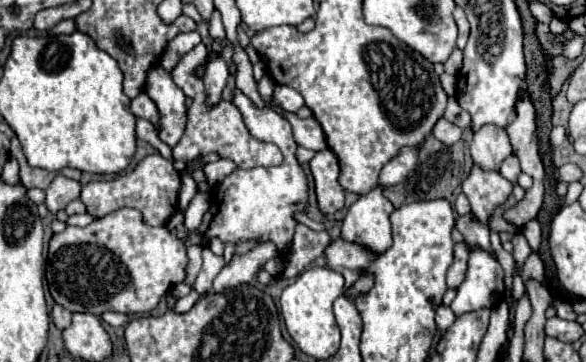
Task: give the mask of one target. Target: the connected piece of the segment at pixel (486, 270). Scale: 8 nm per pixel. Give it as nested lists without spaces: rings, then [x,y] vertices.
[[[470,247],[468,271],[464,283],[452,301],[454,315],[478,311],[482,307],[498,305],[504,299],[504,269],[492,251]]]

